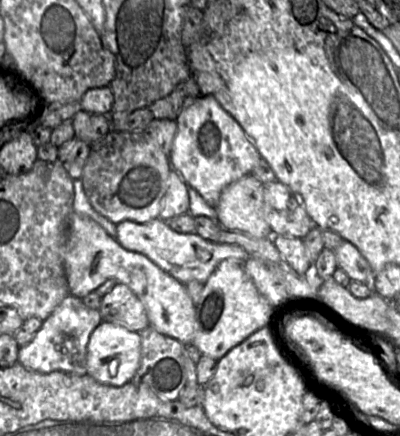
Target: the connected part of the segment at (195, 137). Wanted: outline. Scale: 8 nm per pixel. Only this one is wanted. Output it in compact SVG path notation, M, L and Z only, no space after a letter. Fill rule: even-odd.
M211 95L185 100L176 123L178 131L171 153L171 166L189 188L196 190L210 206L215 208L223 190L241 178L251 175L254 167L261 161L261 156L240 124Z

